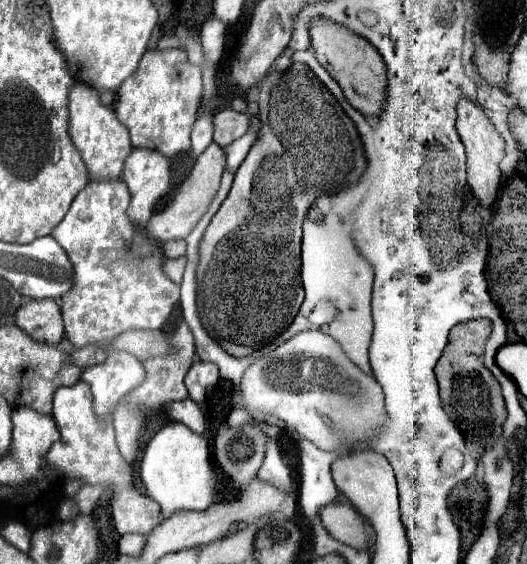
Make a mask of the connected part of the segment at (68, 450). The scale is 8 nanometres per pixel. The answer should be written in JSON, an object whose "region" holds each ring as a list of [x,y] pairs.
{"region":[[[80,380],[74,386],[58,388],[54,394],[52,416],[60,430],[60,440],[52,444],[52,448],[44,458],[46,476],[60,472],[60,476],[66,480],[74,478],[74,480],[82,480],[84,484],[100,484],[102,488],[108,488],[112,492],[111,517],[116,530],[120,534],[130,534],[130,532],[150,534],[160,522],[160,506],[136,490],[132,464],[126,462],[118,450],[112,420],[100,420],[96,416],[92,408],[92,392],[88,384]]]}

